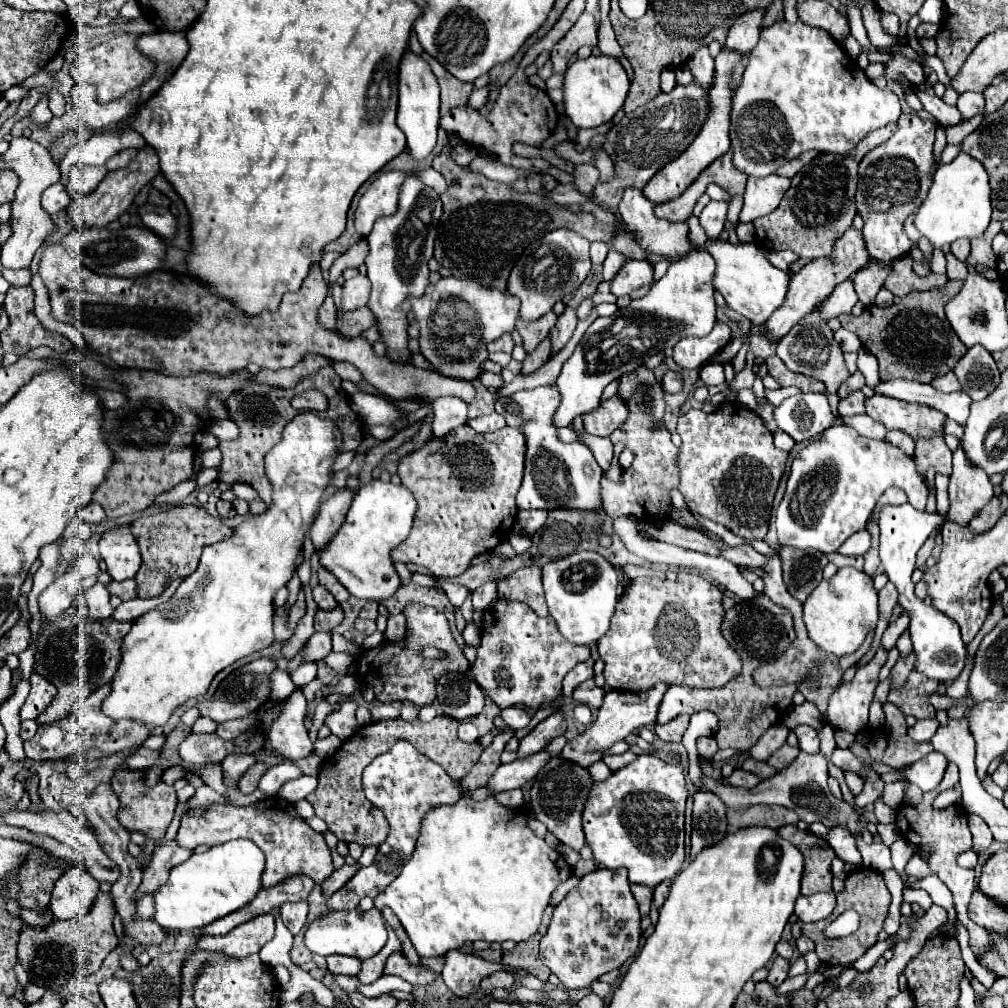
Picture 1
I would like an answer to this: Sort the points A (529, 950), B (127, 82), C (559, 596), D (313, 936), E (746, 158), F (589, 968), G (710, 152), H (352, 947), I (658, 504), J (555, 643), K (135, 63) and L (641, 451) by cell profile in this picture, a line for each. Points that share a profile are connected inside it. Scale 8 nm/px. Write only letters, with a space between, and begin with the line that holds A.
A
B K
C
D H
E
F
G
I L
J

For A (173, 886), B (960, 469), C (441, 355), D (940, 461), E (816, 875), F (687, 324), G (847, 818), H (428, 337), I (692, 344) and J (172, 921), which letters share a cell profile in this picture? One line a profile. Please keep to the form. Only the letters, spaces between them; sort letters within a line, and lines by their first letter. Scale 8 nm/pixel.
A J
B
C H
D
E
F
G
I

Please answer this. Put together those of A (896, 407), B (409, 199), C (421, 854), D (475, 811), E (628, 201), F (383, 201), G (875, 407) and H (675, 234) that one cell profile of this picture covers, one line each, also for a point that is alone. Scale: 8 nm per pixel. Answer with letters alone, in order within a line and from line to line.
A G
B
C D
E H
F

